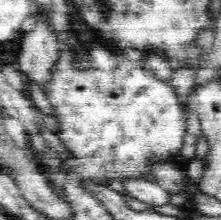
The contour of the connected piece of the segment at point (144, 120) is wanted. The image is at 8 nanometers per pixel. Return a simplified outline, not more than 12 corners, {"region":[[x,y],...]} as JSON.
{"region":[[84,34],[48,101],[74,172],[144,178],[178,155],[173,88]]}

